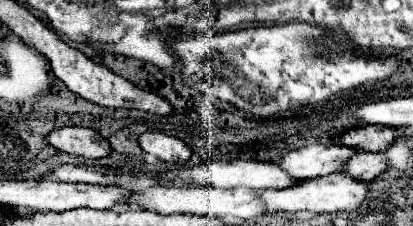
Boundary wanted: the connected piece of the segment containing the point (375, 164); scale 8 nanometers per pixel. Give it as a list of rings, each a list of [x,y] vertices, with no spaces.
[[[359,152],[339,172],[355,174],[355,178],[363,178],[365,182],[369,182],[375,176],[379,176],[385,170],[385,166],[387,166],[387,160],[385,160],[385,156],[381,152],[377,152],[377,154],[373,154],[373,152]]]

